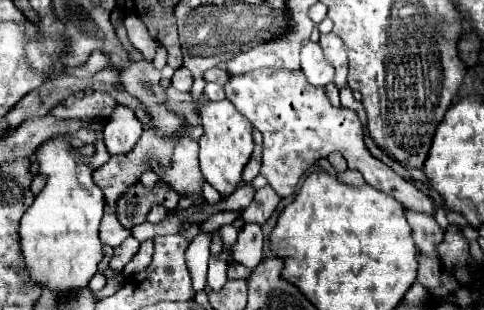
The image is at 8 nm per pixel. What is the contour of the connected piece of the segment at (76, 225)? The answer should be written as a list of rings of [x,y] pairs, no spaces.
[[[62,134],[38,146],[38,174],[46,178],[46,186],[34,198],[34,204],[24,212],[20,222],[22,252],[32,280],[36,284],[46,284],[58,294],[62,294],[62,290],[86,286],[102,260],[98,228],[104,216],[104,194],[94,186],[94,168],[86,164],[84,154],[70,144],[70,138],[70,134]]]

